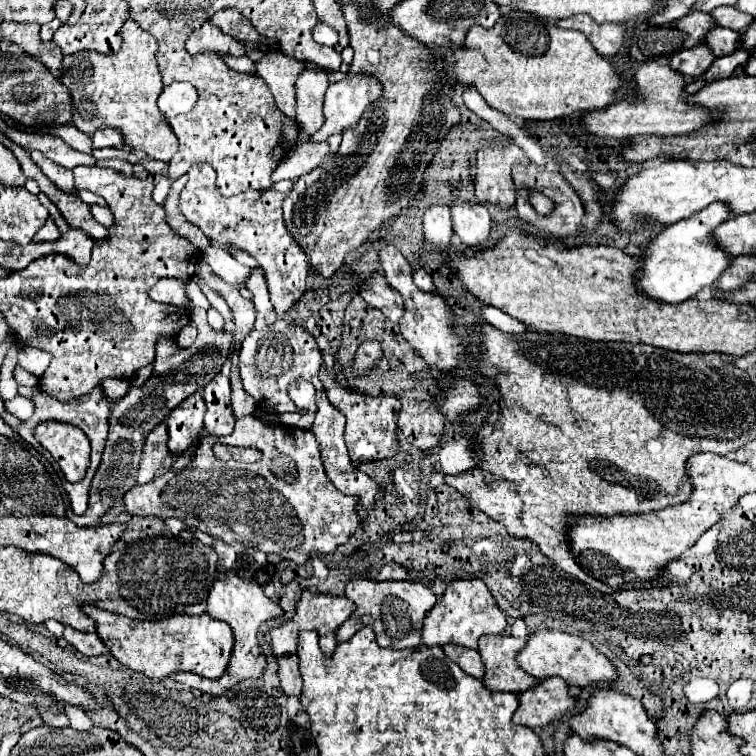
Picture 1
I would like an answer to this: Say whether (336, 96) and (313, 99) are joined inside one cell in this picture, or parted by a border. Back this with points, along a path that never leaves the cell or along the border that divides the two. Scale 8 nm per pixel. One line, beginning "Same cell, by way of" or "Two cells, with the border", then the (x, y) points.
Two cells, with the border (299, 131), (315, 134), (319, 127), (323, 126), (325, 122), (323, 109), (326, 92), (331, 83), (339, 82), (343, 79), (344, 75)

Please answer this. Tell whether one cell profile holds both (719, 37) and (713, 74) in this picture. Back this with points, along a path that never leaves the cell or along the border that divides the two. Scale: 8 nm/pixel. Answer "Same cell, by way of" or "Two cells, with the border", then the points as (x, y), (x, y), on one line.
Two cells, with the border (717, 57), (724, 57), (725, 55), (728, 56), (728, 54), (732, 54), (732, 52), (736, 52), (736, 50), (742, 48)

